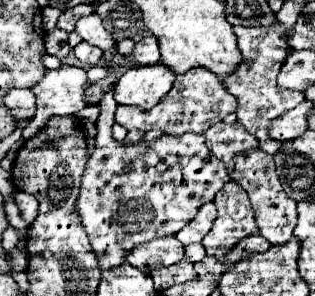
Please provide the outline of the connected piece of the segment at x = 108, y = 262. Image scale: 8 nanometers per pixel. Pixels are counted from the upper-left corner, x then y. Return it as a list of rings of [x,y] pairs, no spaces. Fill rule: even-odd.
[[[114,91],[106,93],[100,103],[96,149],[88,159],[76,203],[102,271],[126,261],[134,245],[154,237],[176,235],[230,181],[226,165],[206,147],[204,135],[162,135],[154,141],[138,141],[136,145],[116,141],[112,137],[116,111],[112,95]]]

